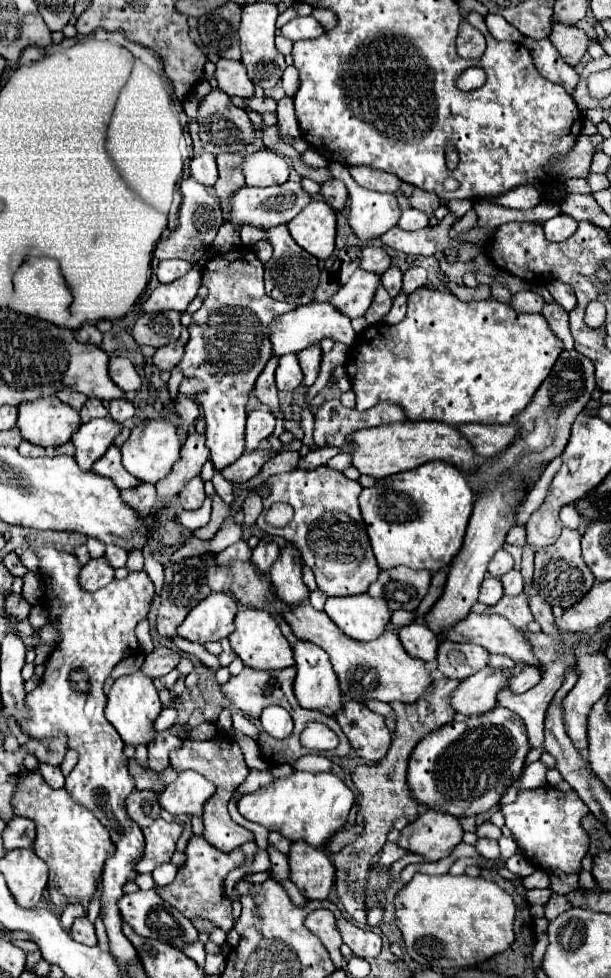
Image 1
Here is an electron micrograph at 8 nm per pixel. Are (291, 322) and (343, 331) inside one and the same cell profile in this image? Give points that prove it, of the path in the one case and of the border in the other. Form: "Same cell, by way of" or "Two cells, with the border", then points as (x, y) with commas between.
Same cell, by way of (318, 320)

